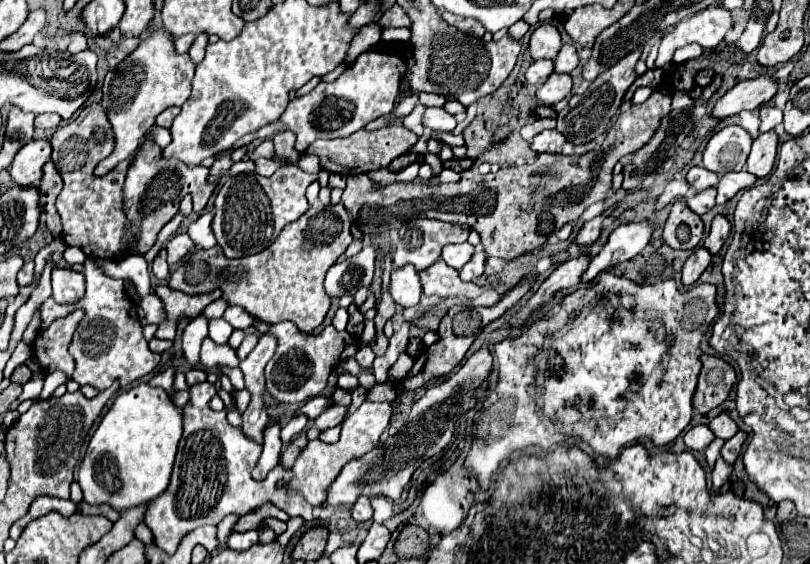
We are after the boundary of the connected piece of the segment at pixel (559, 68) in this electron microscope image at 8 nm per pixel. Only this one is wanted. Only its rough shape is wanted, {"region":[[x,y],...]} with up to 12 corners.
{"region":[[564,44],[554,60],[556,72],[572,72],[578,66],[578,52]]}

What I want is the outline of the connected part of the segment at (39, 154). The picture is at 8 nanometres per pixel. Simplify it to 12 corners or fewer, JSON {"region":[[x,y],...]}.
{"region":[[30,140],[16,154],[10,176],[38,186],[50,160],[48,140]]}

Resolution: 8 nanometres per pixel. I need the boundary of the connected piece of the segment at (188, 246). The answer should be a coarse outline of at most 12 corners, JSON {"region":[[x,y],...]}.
{"region":[[176,234],[168,244],[168,264],[184,260],[194,242],[188,234]]}

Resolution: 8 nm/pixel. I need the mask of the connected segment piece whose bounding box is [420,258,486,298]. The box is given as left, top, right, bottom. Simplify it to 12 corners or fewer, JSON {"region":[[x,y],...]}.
{"region":[[442,258],[420,272],[426,296],[478,298],[486,288],[466,284]]}

